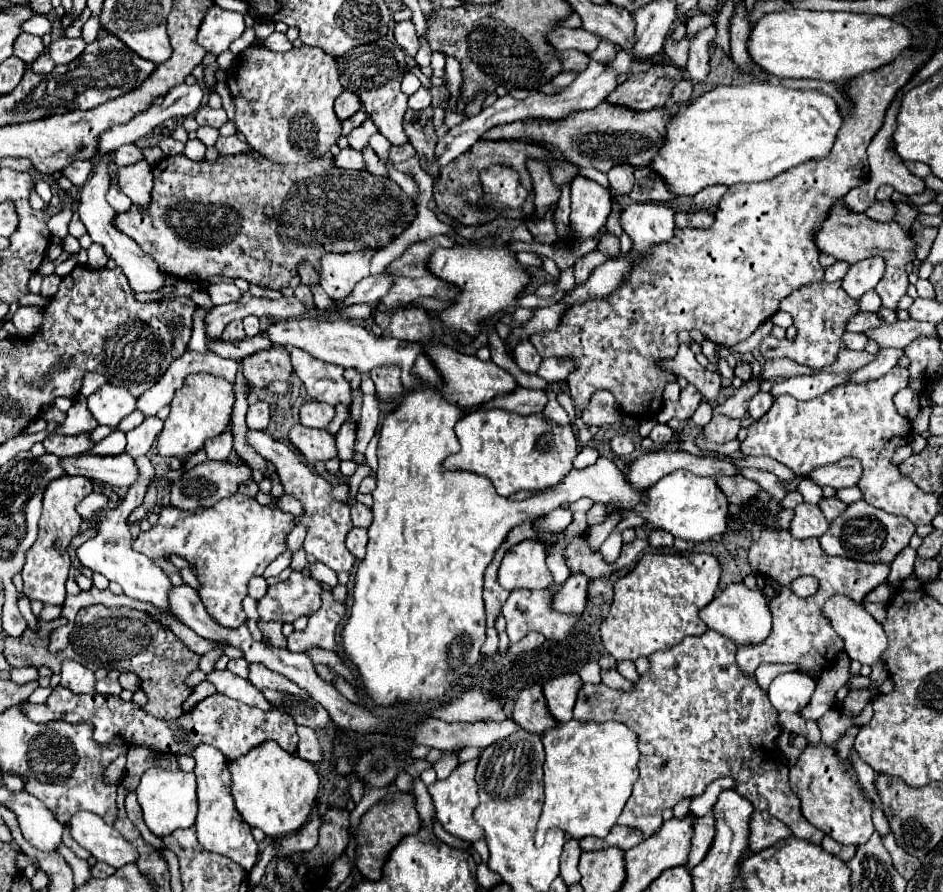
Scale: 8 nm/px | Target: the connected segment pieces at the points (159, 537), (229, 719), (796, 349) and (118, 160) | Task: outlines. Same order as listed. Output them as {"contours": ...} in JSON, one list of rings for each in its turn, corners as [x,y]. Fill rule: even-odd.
{"contours":[[[[235,493],[213,507],[196,511],[181,511],[173,507],[161,509],[159,523],[147,533],[139,533],[133,547],[151,559],[163,559],[165,555],[177,553],[189,561],[189,565],[199,571],[199,575],[195,575],[199,579],[199,599],[207,607],[207,613],[221,627],[235,629],[247,619],[241,601],[247,595],[249,579],[263,575],[265,567],[285,553],[285,537],[293,527],[295,517],[285,513],[279,505],[261,505],[253,497]]],[[[55,687],[49,695],[47,703],[43,705],[25,705],[23,707],[27,717],[35,723],[49,723],[49,721],[65,721],[65,723],[93,723],[93,737],[99,745],[109,743],[113,737],[125,739],[129,747],[139,745],[153,751],[157,757],[163,755],[193,755],[199,743],[207,743],[217,747],[227,761],[235,761],[251,747],[257,747],[263,741],[277,741],[287,753],[297,751],[297,723],[287,715],[281,707],[273,707],[271,711],[261,711],[257,707],[249,707],[241,701],[229,699],[227,695],[215,693],[203,701],[199,701],[191,711],[183,713],[177,719],[155,719],[147,715],[139,705],[133,701],[123,701],[115,695],[73,695],[65,687]]],[[[841,281],[835,283],[811,283],[795,289],[781,301],[781,311],[787,311],[793,317],[793,325],[799,329],[797,339],[789,341],[786,338],[778,340],[772,335],[764,338],[759,345],[759,351],[765,359],[779,359],[787,357],[797,361],[799,365],[807,365],[811,369],[821,369],[831,365],[837,359],[837,351],[843,349],[841,335],[845,333],[845,323],[849,317],[857,313],[857,301],[851,299],[843,289]],[[779,351],[781,353],[775,353]]],[[[125,145],[125,147],[119,147],[115,153],[111,153],[111,161],[117,167],[125,167],[125,165],[137,163],[139,159],[141,159],[141,149],[137,145]]]]}

